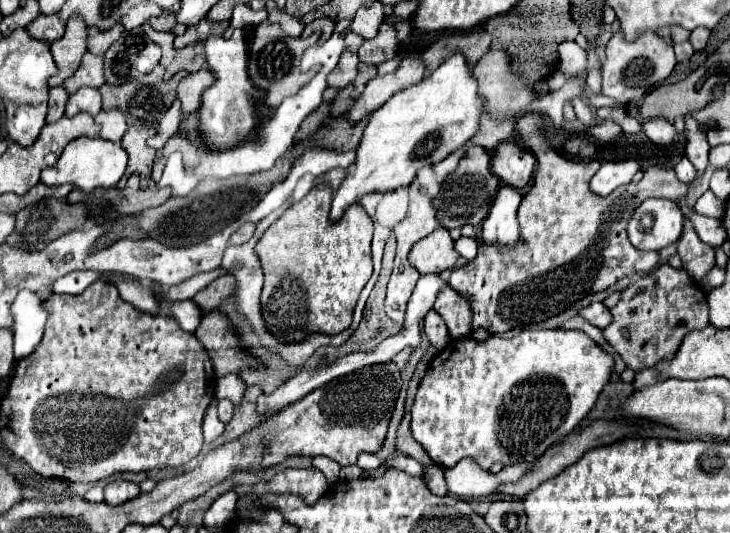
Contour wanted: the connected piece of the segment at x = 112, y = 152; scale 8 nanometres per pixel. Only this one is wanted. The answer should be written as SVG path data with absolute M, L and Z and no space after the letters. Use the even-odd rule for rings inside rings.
M77 137L77 141L71 141L59 161L53 167L45 167L41 173L41 181L45 185L63 185L73 183L77 189L89 193L95 187L115 187L117 181L123 177L127 169L127 151L113 141L101 139L101 137Z

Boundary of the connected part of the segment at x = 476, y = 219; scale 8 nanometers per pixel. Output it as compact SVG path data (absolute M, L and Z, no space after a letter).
M471 145L465 153L465 157L459 161L455 173L445 179L435 203L437 221L445 229L455 229L463 225L477 227L489 213L491 201L499 189L499 179L491 171L491 155L477 145Z

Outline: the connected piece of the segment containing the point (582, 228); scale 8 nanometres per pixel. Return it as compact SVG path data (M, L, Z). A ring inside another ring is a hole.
M527 113L517 119L515 131L521 139L521 145L527 147L535 159L537 159L537 171L535 171L535 183L533 191L529 191L519 207L517 221L519 221L519 245L513 249L507 247L479 247L479 253L473 261L467 265L453 269L449 277L449 287L461 293L473 313L471 329L485 329L489 333L505 333L515 327L527 327L545 321L551 315L559 315L567 307L571 307L575 301L583 299L589 293L599 293L611 287L621 277L633 277L633 275L647 275L655 269L659 255L651 251L639 251L633 245L629 245L629 239L625 235L627 223L631 213L643 203L647 197L681 197L689 193L689 185L681 183L673 169L663 167L647 167L643 173L643 179L639 183L627 183L615 193L607 197L599 197L589 191L589 181L595 175L595 171L601 167L597 159L590 162L577 162L563 157L557 153L545 139L545 127L547 119L539 113Z

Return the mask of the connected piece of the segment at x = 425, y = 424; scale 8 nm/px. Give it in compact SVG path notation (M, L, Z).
M543 329L543 331L523 331L523 333L515 335L513 339L503 339L503 337L497 337L497 335L489 335L485 341L475 341L473 337L455 339L441 353L437 353L429 361L429 369L427 369L425 377L421 379L421 383L419 383L415 403L411 407L411 433L423 445L423 449L429 453L433 463L443 467L443 469L457 465L465 457L473 459L485 471L493 463L501 463L501 465L529 463L529 461L537 459L537 457L541 457L551 447L551 443L555 443L561 437L565 437L567 433L571 433L583 421L583 417L593 409L601 389L607 385L607 381L611 377L611 371L613 371L613 357L603 353L601 349L597 349L597 345L585 333L579 333L579 331Z

